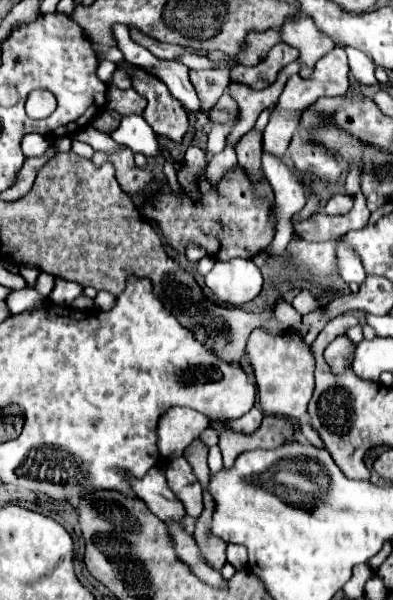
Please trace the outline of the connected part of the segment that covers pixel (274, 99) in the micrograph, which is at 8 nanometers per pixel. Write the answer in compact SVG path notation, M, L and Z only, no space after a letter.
M294 61L292 65L288 65L288 67L284 67L284 69L280 71L280 75L278 75L278 79L272 83L272 87L266 87L266 89L262 89L262 91L254 91L254 89L250 89L250 87L246 87L246 85L230 85L230 87L228 87L230 95L232 95L232 97L238 101L238 105L240 105L240 119L238 119L238 123L232 127L232 131L228 133L226 145L236 145L236 143L240 141L240 137L246 135L246 133L254 127L258 115L260 115L264 109L268 109L270 105L278 103L278 97L280 97L280 93L282 93L282 89L284 89L286 81L288 81L294 73L298 73L298 71L300 71L300 61Z

